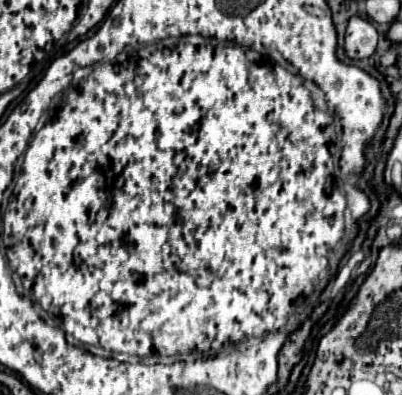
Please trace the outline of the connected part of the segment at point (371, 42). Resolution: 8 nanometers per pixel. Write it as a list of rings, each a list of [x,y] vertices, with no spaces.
[[[351,18],[345,34],[345,52],[349,58],[369,58],[377,48],[377,30],[365,18]]]

